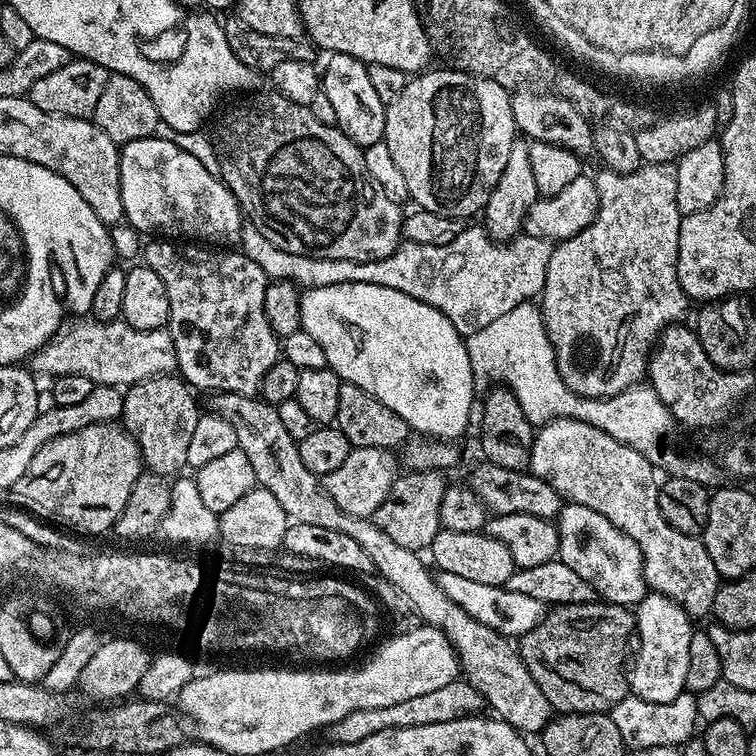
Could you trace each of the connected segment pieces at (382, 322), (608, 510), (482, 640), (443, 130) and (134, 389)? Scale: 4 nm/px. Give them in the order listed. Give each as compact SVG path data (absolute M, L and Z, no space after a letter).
M366 282L335 284L309 288L301 295L300 326L322 345L328 367L340 375L343 383L358 386L366 394L374 394L378 402L386 402L413 433L456 442L467 430L478 381L470 366L465 337L454 330L454 322L442 310L418 302L410 294L402 294L402 290L390 290L390 286Z
M558 418L535 429L528 468L532 475L554 486L565 501L598 510L622 534L634 538L642 550L644 577L651 591L680 604L693 618L711 613L722 577L710 554L706 554L703 539L682 534L682 530L674 530L666 522L660 509L657 469L638 450L618 442L618 438L610 438L598 426L574 418Z
M233 392L215 393L211 400L211 415L226 418L226 422L234 426L236 447L242 450L242 454L246 454L246 458L250 458L257 485L270 490L270 494L282 502L282 510L286 510L289 521L306 526L327 526L330 530L350 534L350 538L354 538L354 542L366 550L372 567L379 576L386 578L390 586L398 586L400 593L408 600L411 611L415 615L417 612L427 627L441 628L446 633L456 655L460 657L463 679L478 690L487 707L489 704L499 719L505 720L521 734L543 733L546 725L554 718L554 711L531 677L530 670L524 665L517 645L509 637L466 614L457 602L452 602L440 587L426 560L424 565L420 552L398 546L398 542L394 542L377 526L375 519L351 516L339 508L334 498L330 498L330 494L324 491L318 477L306 470L302 454L298 454L298 441L290 438L282 418L278 418L276 405L268 403L259 395L247 396Z
M452 66L436 68L433 72L428 71L424 70L413 75L408 81L406 90L402 90L402 94L398 94L398 98L394 98L394 102L386 105L384 109L383 142L386 146L390 146L390 155L394 157L394 163L402 169L402 175L406 178L406 190L411 203L416 203L413 205L417 209L425 208L434 214L442 214L443 216L469 218L468 216L474 215L475 212L476 215L483 213L494 186L498 186L498 178L502 178L502 170L506 170L506 157L510 154L510 146L518 138L518 129L512 113L512 98L509 89L503 88L497 82L484 80L470 72L457 71Z
M176 374L151 376L131 385L124 392L122 424L136 440L147 471L165 478L185 471L186 450L190 446L194 426L198 426L198 418L202 414L201 409L196 409L196 400L192 395L193 389Z

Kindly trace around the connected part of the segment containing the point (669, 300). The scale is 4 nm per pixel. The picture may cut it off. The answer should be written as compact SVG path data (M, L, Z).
M641 163L640 168L630 174L600 170L594 179L600 195L598 214L586 230L553 247L538 307L544 313L544 325L556 351L562 382L566 382L574 394L606 398L645 379L648 357L661 332L685 319L684 311L690 307L690 301L676 273L682 217L676 205L678 178L675 163Z

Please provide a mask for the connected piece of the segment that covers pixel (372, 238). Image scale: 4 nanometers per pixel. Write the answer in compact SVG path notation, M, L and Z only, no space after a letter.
M267 90L267 91L268 91L268 92L264 92L264 91L261 91L261 92L260 92L260 93L259 93L259 94L256 94L256 95L260 95L260 94L261 94L261 96L256 96L256 97L254 97L254 98L253 98L253 100L248 100L248 101L246 101L246 102L245 102L245 104L240 104L240 105L238 105L238 106L237 106L237 108L232 108L232 109L230 109L230 110L229 110L229 112L228 112L228 113L226 113L226 114L225 114L225 116L224 116L224 117L222 117L222 118L221 118L221 120L220 120L220 125L218 125L218 126L217 126L217 128L216 128L216 136L215 136L215 135L214 135L214 143L215 143L215 146L216 146L216 159L217 159L217 160L219 160L219 162L220 162L220 170L219 170L219 173L218 173L218 175L219 175L219 177L220 177L220 179L221 179L221 180L223 180L223 181L224 181L224 187L226 187L226 188L229 188L229 189L230 189L230 191L232 191L232 193L233 193L233 194L234 194L234 198L235 198L235 199L236 199L236 200L237 200L237 202L239 202L239 203L240 203L240 210L241 210L241 213L243 213L243 215L244 215L244 216L245 216L245 217L246 217L246 220L247 220L247 223L248 223L248 224L249 224L249 225L251 225L251 227L253 227L253 228L256 228L256 229L257 229L257 230L258 230L258 234L263 234L263 235L264 235L264 237L266 237L266 238L267 238L267 240L269 240L269 242L274 242L274 246L278 246L278 250L286 250L286 251L287 251L287 252L289 252L289 253L290 253L290 254L298 254L298 255L299 255L299 256L309 256L309 257L310 257L310 258L334 258L334 259L335 259L335 260L349 260L349 261L350 261L350 262L374 262L374 261L375 261L375 260L381 260L381 259L382 259L382 258L390 258L390 254L394 254L394 253L395 253L395 252L396 252L396 249L397 249L397 248L399 248L399 247L400 247L400 245L401 245L401 243L402 243L402 229L403 229L403 227L404 227L404 217L405 217L405 213L404 213L404 212L403 212L403 211L401 211L401 212L400 212L400 208L401 208L401 205L400 205L400 204L399 204L399 203L397 203L397 201L395 201L395 200L391 200L391 199L390 199L390 198L386 198L386 194L382 194L382 190L381 190L381 189L380 189L380 188L378 188L378 187L377 187L377 186L376 186L376 183L375 183L375 182L374 182L374 181L373 181L373 180L372 180L372 179L371 179L371 178L370 178L370 174L366 174L366 162L365 162L365 161L364 161L364 149L363 149L363 148L360 148L360 147L359 147L359 146L357 146L357 144L356 144L356 143L355 143L355 142L354 142L354 141L352 141L352 139L350 139L350 137L349 137L349 136L347 136L347 134L346 134L346 133L345 133L345 132L342 132L342 131L340 131L340 129L339 129L339 128L337 128L337 127L335 127L335 126L333 126L333 125L330 125L330 124L323 124L323 123L322 123L322 122L318 122L318 118L314 118L314 114L310 114L310 110L309 110L309 109L308 109L308 106L307 106L307 105L306 105L306 104L299 104L299 103L298 103L298 102L290 102L290 98L286 98L286 97L285 97L285 96L284 96L284 95L283 95L283 94L281 94L281 92L277 92L277 91L275 91L275 90Z

